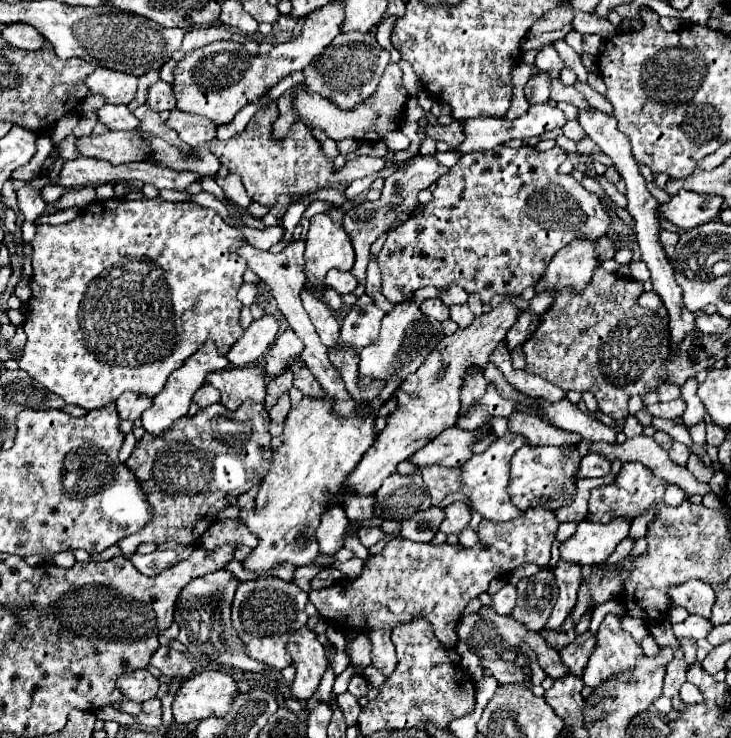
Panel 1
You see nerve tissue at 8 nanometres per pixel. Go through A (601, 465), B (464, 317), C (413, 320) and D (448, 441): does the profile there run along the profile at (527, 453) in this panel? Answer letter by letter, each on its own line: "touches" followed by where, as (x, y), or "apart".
A: touches (578, 468)
B: apart
C: apart
D: apart

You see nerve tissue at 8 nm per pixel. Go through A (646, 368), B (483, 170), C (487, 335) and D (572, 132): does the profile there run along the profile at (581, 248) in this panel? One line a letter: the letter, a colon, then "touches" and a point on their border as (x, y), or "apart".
A: touches (584, 288)
B: touches (559, 251)
C: apart
D: apart

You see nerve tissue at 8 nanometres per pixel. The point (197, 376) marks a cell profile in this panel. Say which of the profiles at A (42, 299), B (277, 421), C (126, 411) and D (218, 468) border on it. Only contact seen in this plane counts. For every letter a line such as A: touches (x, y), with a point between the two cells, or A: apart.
A: touches (187, 358)
B: apart
C: touches (147, 408)
D: touches (166, 428)

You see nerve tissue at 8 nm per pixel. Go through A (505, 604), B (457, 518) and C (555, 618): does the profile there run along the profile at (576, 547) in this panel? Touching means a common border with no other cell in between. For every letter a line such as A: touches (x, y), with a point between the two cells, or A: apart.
A: apart
B: apart
C: touches (570, 562)

